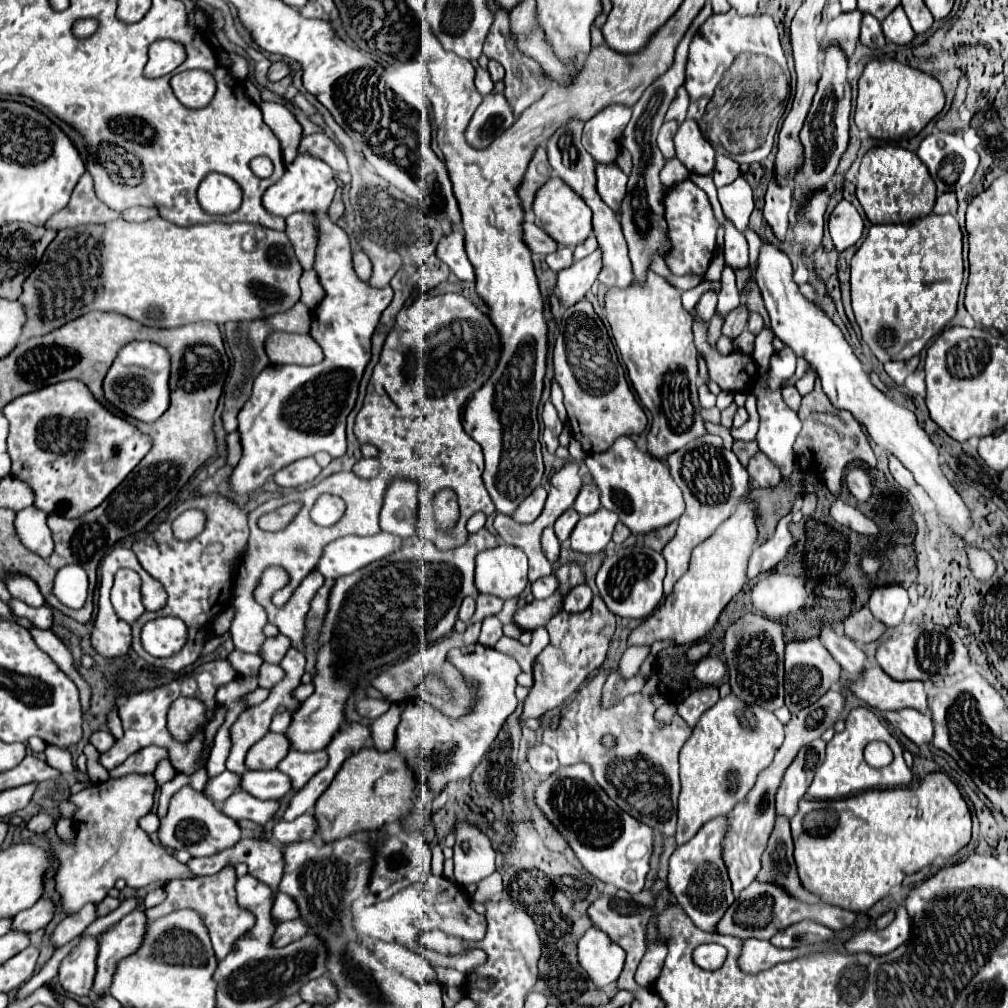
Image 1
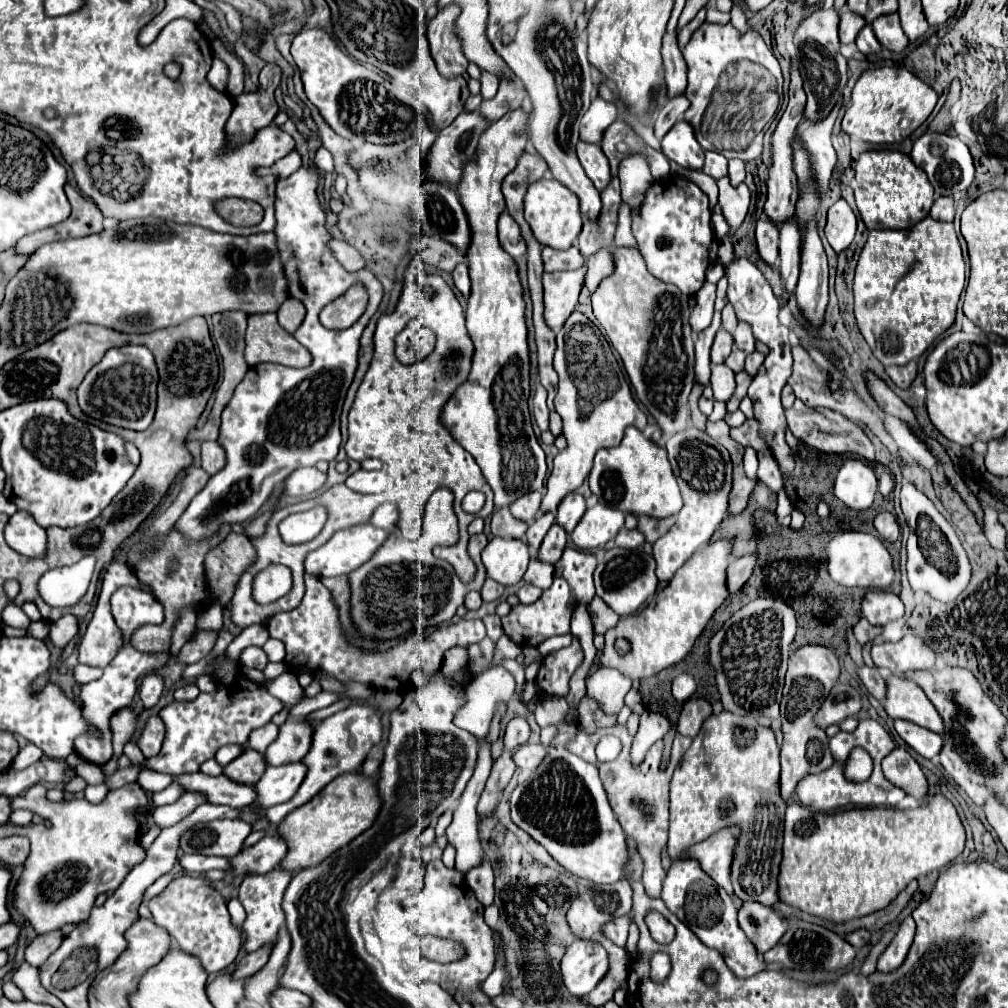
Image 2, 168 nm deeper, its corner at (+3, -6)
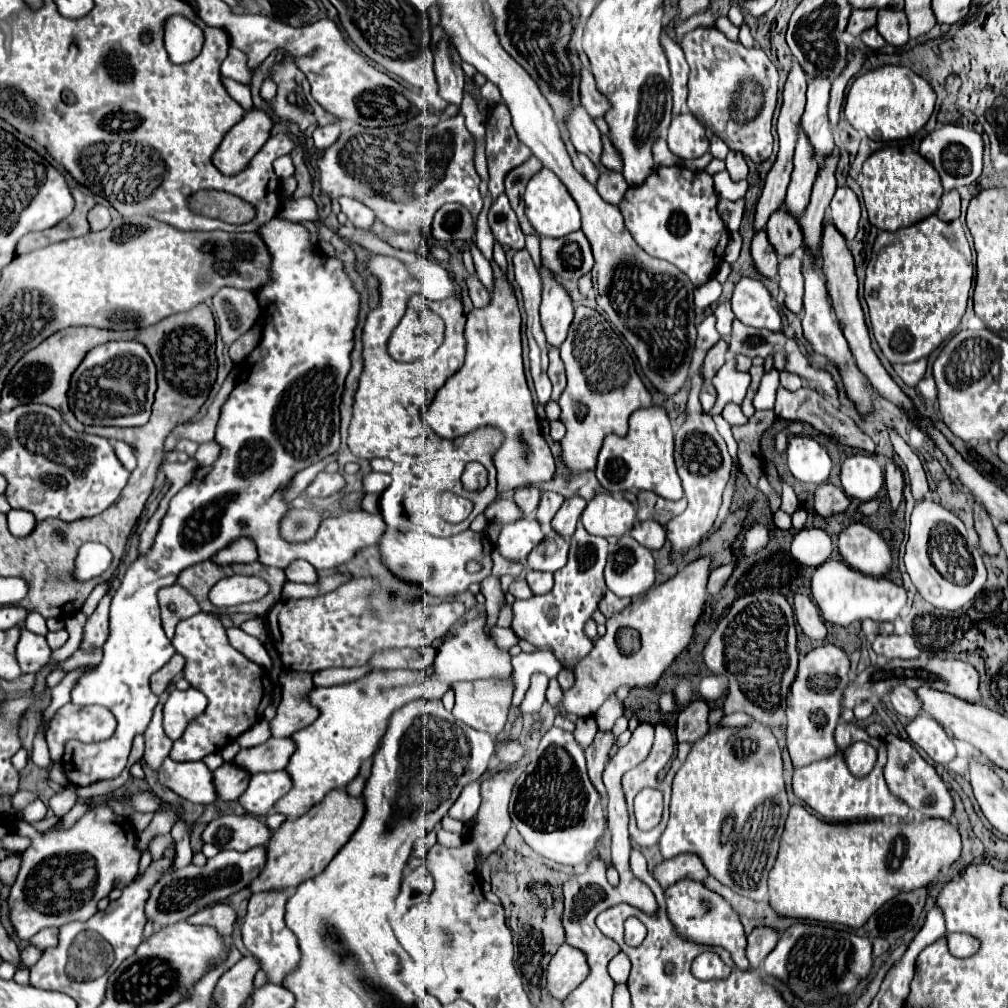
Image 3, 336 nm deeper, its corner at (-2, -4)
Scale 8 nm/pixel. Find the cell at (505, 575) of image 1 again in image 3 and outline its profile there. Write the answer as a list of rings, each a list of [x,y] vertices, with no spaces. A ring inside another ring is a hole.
[[[520,519],[516,523],[510,523],[508,527],[502,527],[502,533],[498,537],[498,553],[514,563],[526,563],[528,551],[532,551],[540,541],[544,539],[544,533],[540,525],[536,525],[534,519]]]

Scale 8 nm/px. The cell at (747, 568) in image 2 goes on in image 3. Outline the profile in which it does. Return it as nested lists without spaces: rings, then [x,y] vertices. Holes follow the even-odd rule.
[[[728,563],[728,565],[722,565],[722,567],[714,569],[710,579],[708,579],[708,595],[712,595],[712,597],[718,595],[726,587],[726,583],[728,583],[730,575],[734,573],[734,569],[736,569],[736,563]]]

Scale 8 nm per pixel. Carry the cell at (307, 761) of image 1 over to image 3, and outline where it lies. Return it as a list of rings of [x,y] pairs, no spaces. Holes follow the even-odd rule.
[[[288,771],[256,773],[250,779],[248,789],[240,797],[242,807],[252,815],[268,815],[272,805],[292,789],[292,777]]]

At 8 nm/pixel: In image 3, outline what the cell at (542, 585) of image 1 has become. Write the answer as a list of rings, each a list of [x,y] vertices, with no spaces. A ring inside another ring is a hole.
[[[518,577],[516,581],[512,581],[512,585],[510,585],[510,589],[508,589],[516,599],[530,599],[534,593],[532,593],[532,589],[528,587],[528,583],[526,583],[526,579],[524,577]]]

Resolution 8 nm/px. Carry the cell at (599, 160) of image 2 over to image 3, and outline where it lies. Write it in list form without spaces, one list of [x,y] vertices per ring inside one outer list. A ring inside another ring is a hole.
[[[580,107],[580,111],[574,111],[570,115],[568,131],[570,131],[570,141],[574,143],[576,151],[584,153],[594,165],[600,165],[600,157],[602,157],[600,131],[594,125],[594,121],[588,119],[588,113],[584,111],[584,107]]]

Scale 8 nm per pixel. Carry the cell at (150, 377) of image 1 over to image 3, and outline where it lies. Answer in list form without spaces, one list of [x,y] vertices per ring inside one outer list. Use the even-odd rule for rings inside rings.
[[[110,341],[94,347],[72,375],[70,409],[84,425],[140,427],[148,423],[156,393],[156,365],[138,341]]]

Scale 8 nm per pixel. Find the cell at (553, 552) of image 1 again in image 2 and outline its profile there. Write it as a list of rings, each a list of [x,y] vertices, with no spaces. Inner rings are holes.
[[[541,513],[541,515],[529,525],[529,529],[527,529],[527,543],[529,543],[529,547],[531,547],[533,553],[539,549],[539,545],[541,545],[541,541],[543,541],[543,537],[547,535],[549,527],[553,525],[553,521],[555,521],[555,513]]]

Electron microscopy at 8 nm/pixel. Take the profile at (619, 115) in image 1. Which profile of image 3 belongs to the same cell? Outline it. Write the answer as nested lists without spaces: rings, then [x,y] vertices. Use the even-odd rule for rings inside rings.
[[[582,69],[582,85],[580,85],[580,95],[582,95],[582,105],[588,111],[590,119],[604,117],[606,111],[610,109],[608,99],[604,99],[602,91],[596,87],[596,79],[588,69]]]

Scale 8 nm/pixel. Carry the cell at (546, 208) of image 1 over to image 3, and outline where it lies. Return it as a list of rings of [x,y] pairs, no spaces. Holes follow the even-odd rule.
[[[540,169],[526,187],[524,193],[524,203],[526,203],[526,217],[530,219],[532,227],[538,231],[540,237],[564,237],[570,235],[578,229],[582,229],[582,221],[580,221],[580,211],[576,201],[572,199],[572,195],[568,193],[568,189],[564,187],[564,183],[548,169]]]

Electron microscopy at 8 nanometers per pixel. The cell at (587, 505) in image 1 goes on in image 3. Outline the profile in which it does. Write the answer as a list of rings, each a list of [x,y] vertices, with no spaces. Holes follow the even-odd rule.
[[[580,495],[564,499],[562,507],[558,509],[558,513],[552,519],[552,529],[556,529],[556,533],[560,533],[564,539],[570,539],[584,507],[586,507],[586,499]]]

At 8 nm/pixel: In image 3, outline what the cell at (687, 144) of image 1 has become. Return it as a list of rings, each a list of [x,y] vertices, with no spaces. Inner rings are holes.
[[[682,113],[670,123],[668,147],[680,159],[698,159],[710,149],[710,141],[698,119],[690,113]]]

